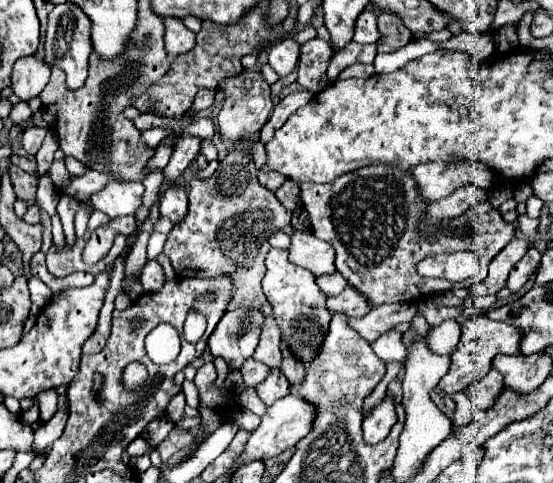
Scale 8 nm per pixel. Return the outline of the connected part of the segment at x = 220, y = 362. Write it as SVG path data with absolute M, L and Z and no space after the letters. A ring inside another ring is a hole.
M214 357L214 366L216 368L218 377L215 380L215 386L219 386L219 388L224 387L225 378L227 378L227 373L229 372L227 363L224 359L220 357Z

